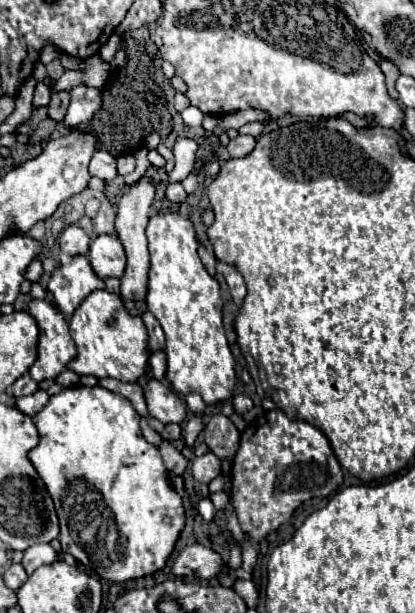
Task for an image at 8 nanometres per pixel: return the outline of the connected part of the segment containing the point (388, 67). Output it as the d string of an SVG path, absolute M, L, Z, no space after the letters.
M381 60L381 70L383 70L383 74L385 74L385 82L387 82L387 88L389 88L389 94L393 96L393 98L397 98L397 90L395 90L395 80L399 78L399 70L397 70L397 66L393 64L393 62L389 62L389 60Z

